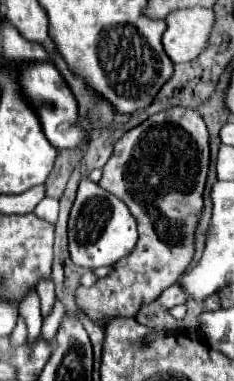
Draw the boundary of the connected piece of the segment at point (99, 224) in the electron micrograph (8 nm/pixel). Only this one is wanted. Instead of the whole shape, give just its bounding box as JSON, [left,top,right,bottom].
[69,178,137,270]

